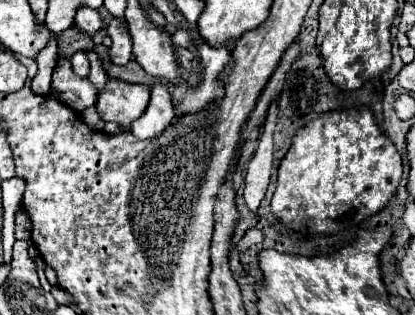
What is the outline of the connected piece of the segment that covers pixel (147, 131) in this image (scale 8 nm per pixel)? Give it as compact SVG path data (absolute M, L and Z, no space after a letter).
M154 84L146 112L138 120L130 122L128 126L122 126L122 130L130 128L130 132L136 138L146 140L164 132L172 124L172 118L174 118L174 108L168 88L164 84Z

